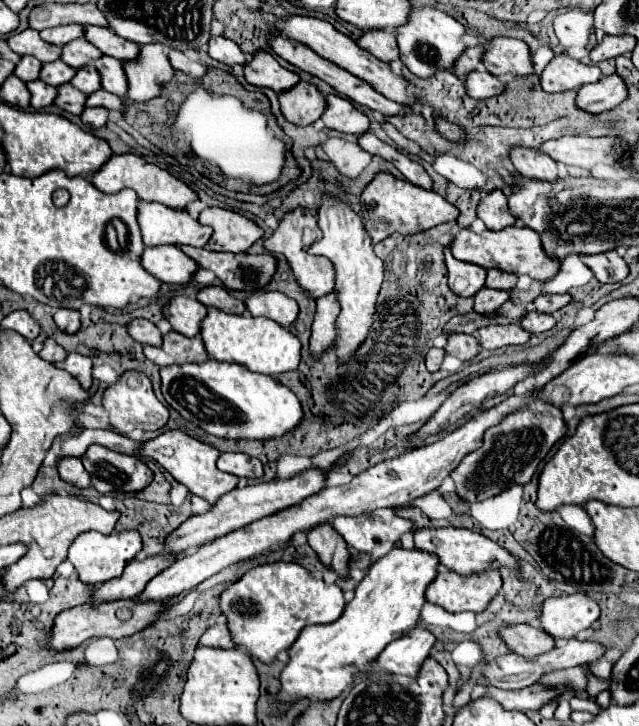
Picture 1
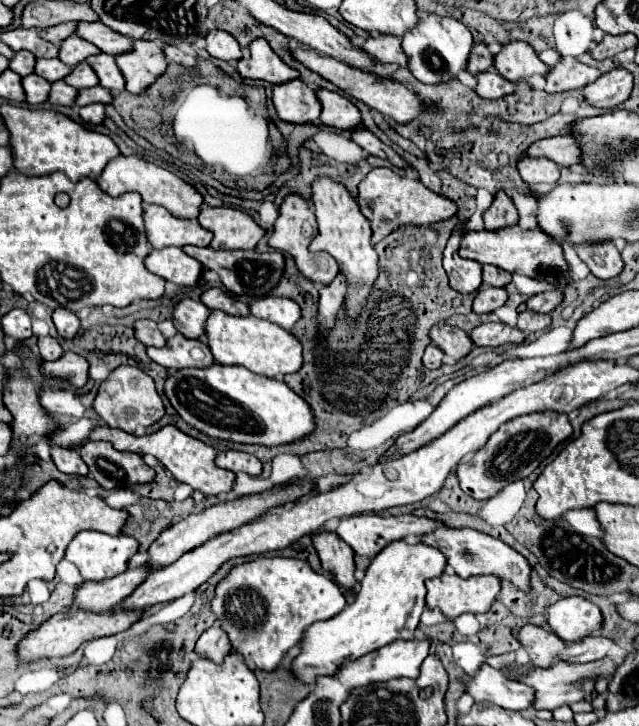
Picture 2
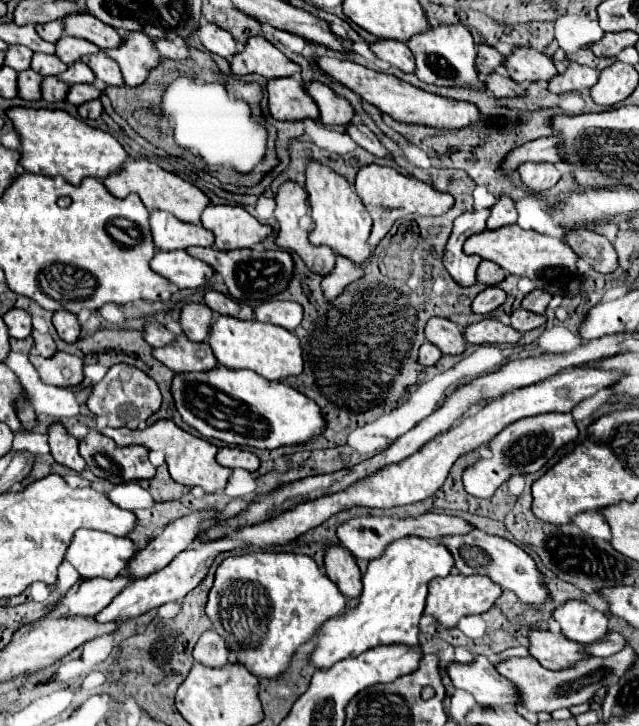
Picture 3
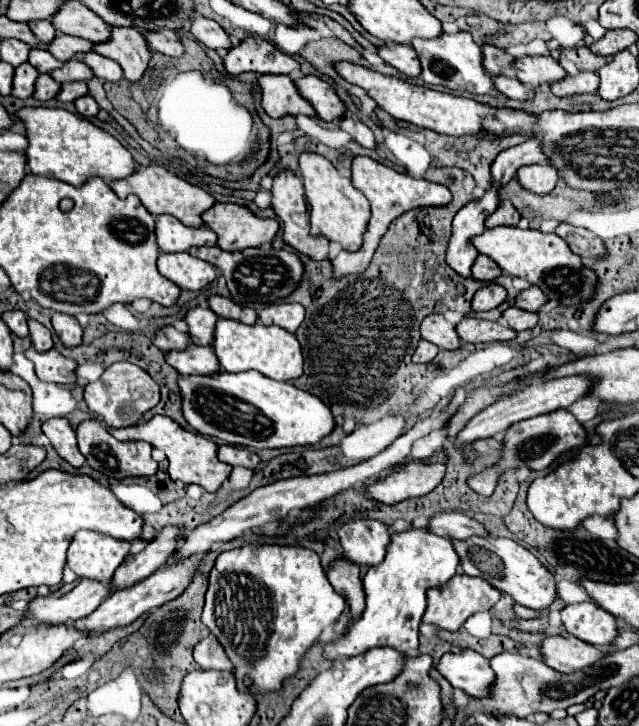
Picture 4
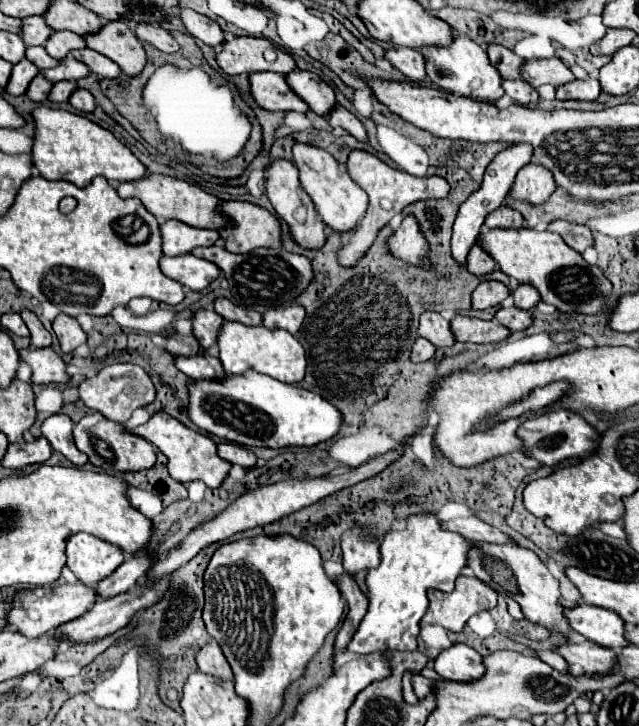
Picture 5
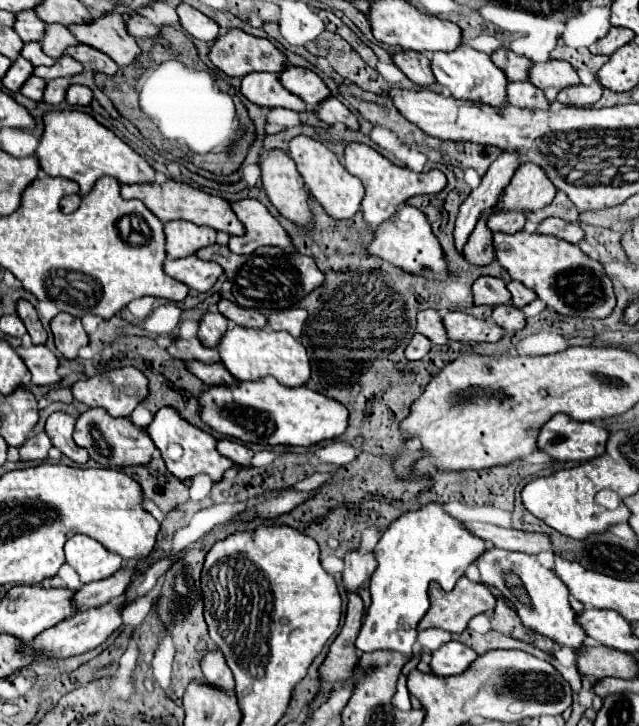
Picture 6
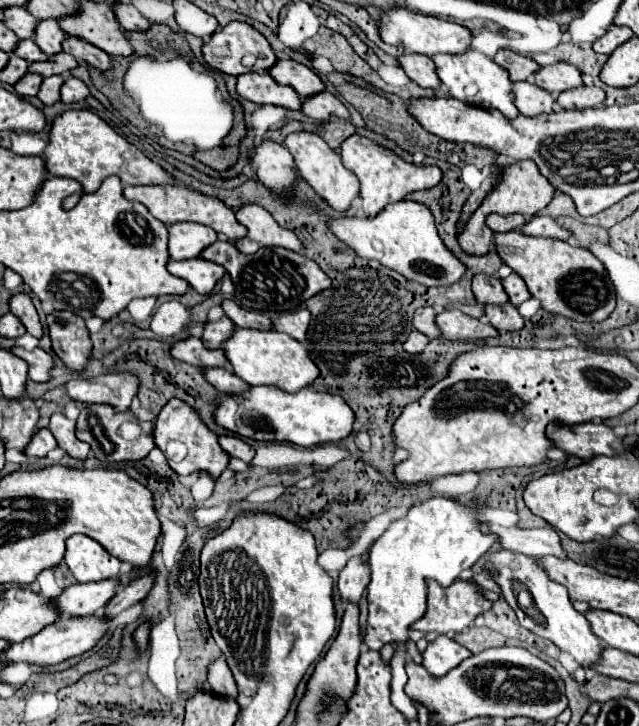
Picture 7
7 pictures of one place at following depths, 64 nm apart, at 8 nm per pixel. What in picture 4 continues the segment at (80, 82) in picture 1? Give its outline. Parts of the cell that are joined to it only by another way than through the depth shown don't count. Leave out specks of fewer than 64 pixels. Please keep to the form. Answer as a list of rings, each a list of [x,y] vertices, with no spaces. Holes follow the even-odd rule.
[[[72,58],[70,62],[66,62],[64,68],[52,72],[50,76],[52,76],[56,82],[60,82],[60,84],[64,84],[64,82],[76,82],[76,80],[84,80],[84,82],[86,82],[86,80],[94,78],[92,70],[90,70],[84,62],[76,60],[76,58]]]

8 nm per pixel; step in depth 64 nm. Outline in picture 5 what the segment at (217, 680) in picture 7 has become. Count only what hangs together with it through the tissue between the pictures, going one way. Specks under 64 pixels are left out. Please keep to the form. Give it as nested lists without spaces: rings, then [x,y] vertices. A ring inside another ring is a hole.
[[[210,640],[196,652],[198,670],[204,674],[212,674],[220,680],[232,680],[232,668],[222,654],[222,648],[216,640]]]

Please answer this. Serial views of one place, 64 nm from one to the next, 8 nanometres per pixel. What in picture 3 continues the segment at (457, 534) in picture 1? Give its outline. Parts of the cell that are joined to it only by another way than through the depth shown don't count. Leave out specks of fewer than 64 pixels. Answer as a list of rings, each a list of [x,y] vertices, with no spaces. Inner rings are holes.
[[[472,530],[468,534],[458,534],[458,536],[440,536],[438,542],[448,548],[448,552],[454,558],[454,566],[464,576],[470,576],[470,574],[486,574],[498,586],[512,590],[520,600],[530,602],[530,604],[538,604],[538,602],[542,602],[548,596],[548,590],[542,584],[542,574],[538,572],[534,560],[522,548],[518,548],[516,544],[512,544],[512,542],[500,538],[500,536],[490,536],[490,534],[482,532],[482,530]],[[470,548],[480,548],[488,556],[488,562],[484,566],[480,566],[480,568],[472,566],[468,562],[468,554],[466,554]]]

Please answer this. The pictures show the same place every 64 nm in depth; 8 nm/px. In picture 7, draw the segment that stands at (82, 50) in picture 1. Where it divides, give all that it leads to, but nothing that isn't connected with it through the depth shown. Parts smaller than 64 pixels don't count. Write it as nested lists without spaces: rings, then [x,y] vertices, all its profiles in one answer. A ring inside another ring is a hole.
[[[42,20],[40,28],[36,28],[34,42],[44,50],[48,56],[54,56],[62,52],[62,42],[68,38],[68,34],[60,28],[58,20]]]

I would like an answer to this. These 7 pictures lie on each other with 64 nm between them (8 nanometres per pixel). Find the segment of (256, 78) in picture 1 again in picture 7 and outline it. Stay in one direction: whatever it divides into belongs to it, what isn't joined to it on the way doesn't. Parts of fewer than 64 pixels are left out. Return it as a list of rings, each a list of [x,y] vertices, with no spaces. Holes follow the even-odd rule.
[[[230,22],[228,26],[224,26],[216,34],[212,34],[210,42],[204,44],[202,52],[204,52],[204,60],[214,70],[220,70],[220,72],[230,74],[230,76],[240,76],[240,74],[246,74],[246,72],[266,72],[278,60],[274,50],[270,48],[268,40],[244,22]]]

